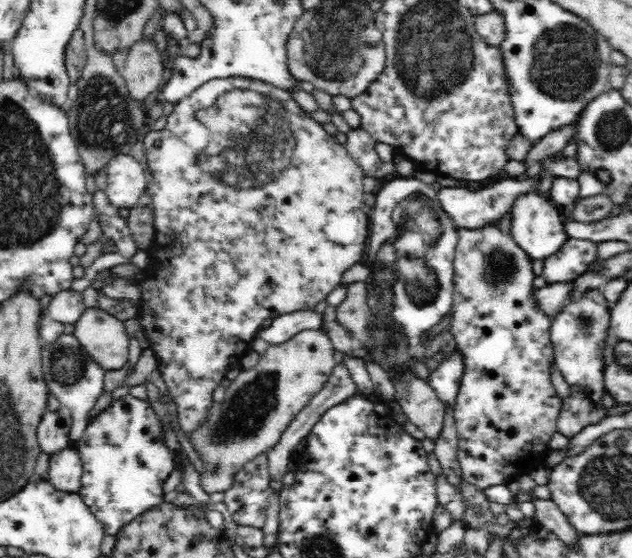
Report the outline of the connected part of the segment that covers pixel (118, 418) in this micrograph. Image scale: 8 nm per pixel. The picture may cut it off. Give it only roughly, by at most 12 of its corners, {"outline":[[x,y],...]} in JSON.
{"outline":[[125,395],[73,443],[106,534],[169,500],[178,468],[149,401]]}

